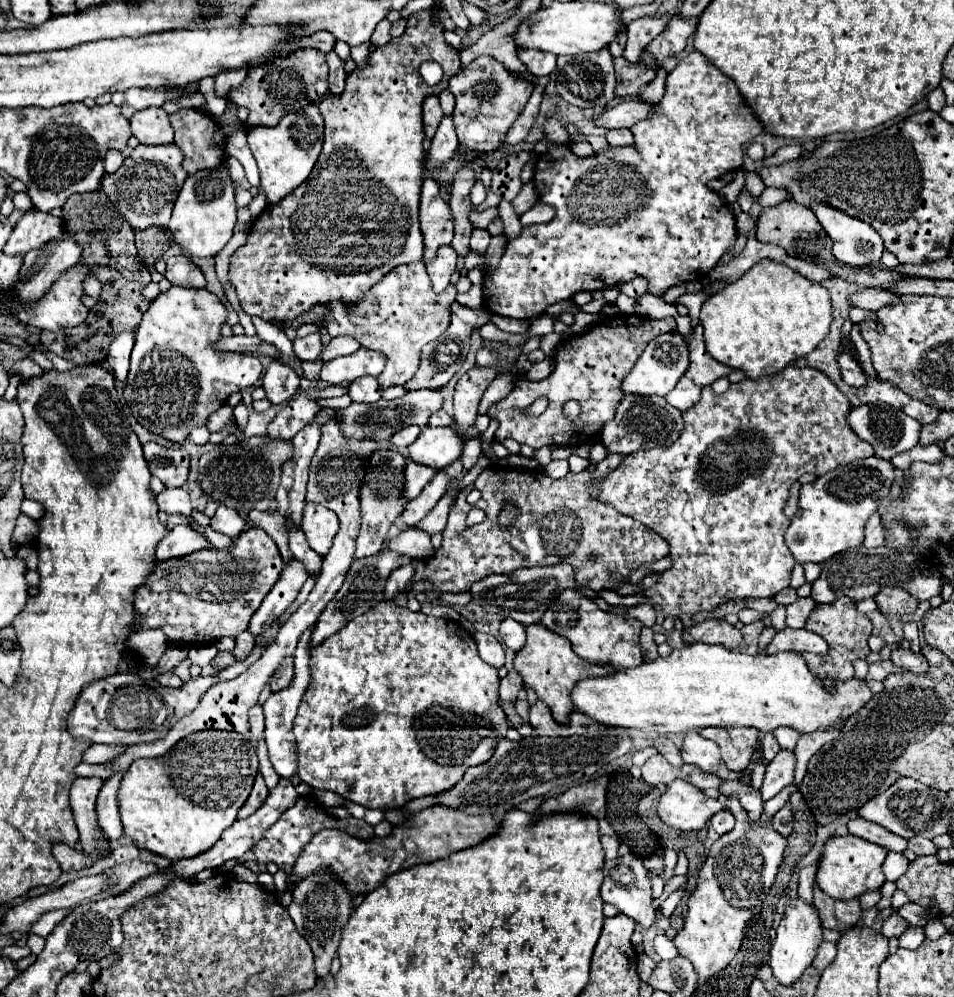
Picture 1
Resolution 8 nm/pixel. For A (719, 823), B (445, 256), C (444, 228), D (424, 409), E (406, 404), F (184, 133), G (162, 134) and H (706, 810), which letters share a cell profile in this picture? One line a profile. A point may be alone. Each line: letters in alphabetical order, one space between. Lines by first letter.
A
B
C
D E
F
G
H

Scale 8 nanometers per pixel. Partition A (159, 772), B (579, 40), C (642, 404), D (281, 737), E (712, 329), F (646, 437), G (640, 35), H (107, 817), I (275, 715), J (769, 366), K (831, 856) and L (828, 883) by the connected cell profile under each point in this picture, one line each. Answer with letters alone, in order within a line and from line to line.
A
B
C F
D I
E J
G
H
K L

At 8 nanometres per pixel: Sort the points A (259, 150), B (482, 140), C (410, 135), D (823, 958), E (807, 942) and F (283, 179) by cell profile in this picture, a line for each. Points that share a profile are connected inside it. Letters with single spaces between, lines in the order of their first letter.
A F
B
C
D
E

